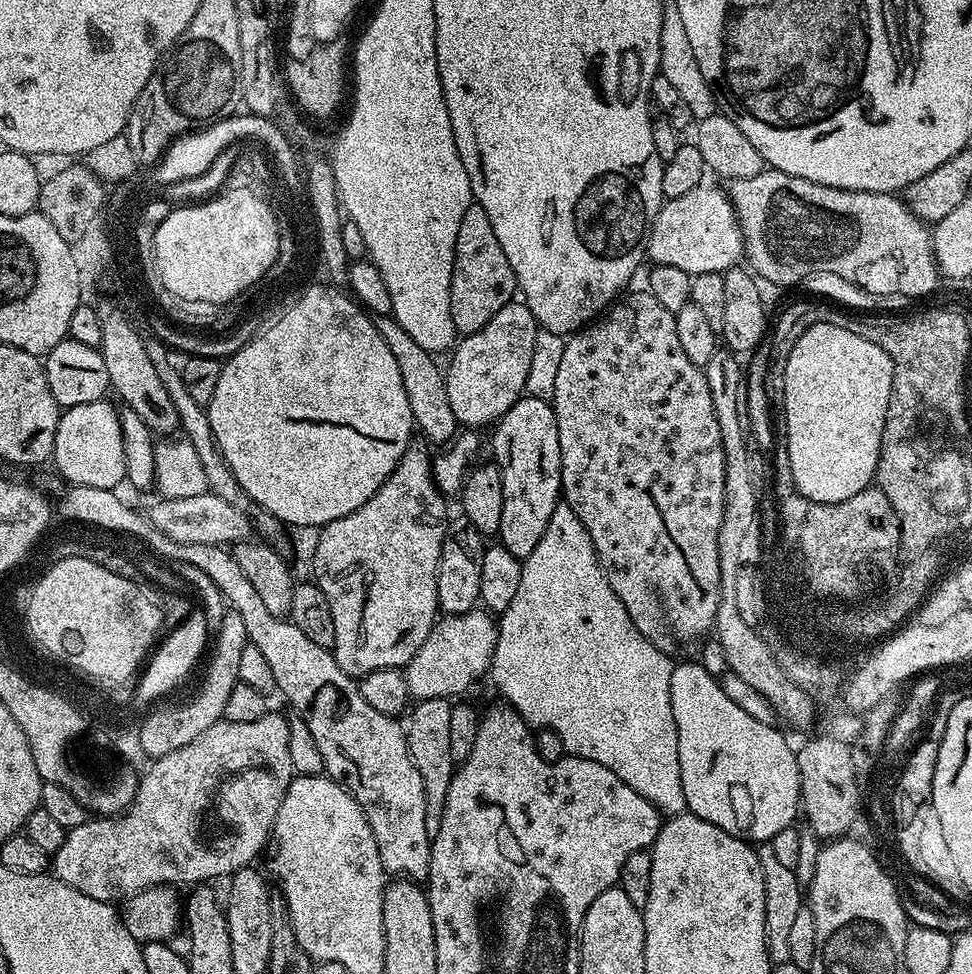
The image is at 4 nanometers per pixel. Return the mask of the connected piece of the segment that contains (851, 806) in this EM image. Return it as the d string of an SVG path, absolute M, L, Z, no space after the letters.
M823 734L795 749L800 775L800 802L802 816L808 819L807 827L813 836L831 842L836 836L845 835L851 824L857 823L862 812L862 791L856 784L858 767L852 761L852 749L846 741Z

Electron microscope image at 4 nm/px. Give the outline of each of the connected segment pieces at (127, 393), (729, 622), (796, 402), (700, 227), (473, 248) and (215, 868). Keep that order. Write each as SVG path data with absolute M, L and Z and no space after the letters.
M112 308L103 313L99 350L106 362L111 391L120 395L120 402L125 407L142 417L142 422L150 426L153 434L172 434L180 427L178 410L174 410L174 402L170 402L170 394L166 394L166 382L158 378L158 370L154 370L154 362L150 362L150 354L146 354L144 342L145 337L140 336L139 330L118 309Z
M728 590L721 591L718 602L718 614L714 625L714 637L720 643L720 648L724 651L724 660L729 664L731 675L740 676L742 682L754 686L762 698L766 698L772 703L776 710L776 715L786 723L792 723L796 728L804 728L808 723L813 723L817 715L811 713L809 705L810 698L805 698L803 693L798 692L792 684L788 684L785 676L775 660L771 645L757 629L745 625L745 619L738 614L738 606L733 600L733 593Z
M812 325L794 342L794 348L790 351L789 361L786 362L785 368L785 428L782 432L789 448L791 473L794 476L796 489L806 499L815 503L842 502L846 498L854 498L854 494L858 494L858 490L869 487L875 481L882 430L886 422L886 410L890 406L893 378L894 366L890 354L886 354L886 350L882 350L882 346L876 346L873 342L866 341L853 331L834 325Z
M701 186L690 190L690 194L682 194L682 198L667 201L661 207L658 215L652 219L652 230L648 233L646 256L653 265L678 266L678 270L686 270L693 277L711 272L725 273L730 268L737 267L744 256L744 239L740 223L736 217L736 209L728 199L723 187L708 188Z
M473 202L458 225L456 257L450 278L450 318L454 318L457 333L465 337L482 330L498 310L513 303L517 292L516 275L494 235L490 217L480 204Z
M276 710L269 712L262 718L254 722L230 722L229 720L219 720L210 730L198 734L194 742L182 746L182 750L174 750L174 754L157 756L151 761L148 773L140 776L140 785L136 788L136 796L133 802L124 812L115 818L85 818L82 826L74 826L64 833L62 846L58 846L56 852L51 853L50 868L56 879L66 882L66 886L74 886L74 890L82 890L95 900L101 900L107 904L126 902L130 897L138 895L142 890L157 886L200 886L205 882L216 882L219 876L223 878L231 877L233 872L239 868L249 867L252 860L264 848L264 843L269 843L276 827L276 815L278 806L282 806L282 798L286 798L286 790L290 782L294 779L292 763L290 762L290 730L288 729L289 717L279 716Z

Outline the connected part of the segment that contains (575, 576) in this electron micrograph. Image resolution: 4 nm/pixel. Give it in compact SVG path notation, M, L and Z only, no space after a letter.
M559 503L550 514L550 522L546 522L546 534L538 538L538 546L530 550L530 554L522 560L522 582L518 582L518 591L514 594L514 602L506 606L504 612L498 616L498 642L494 650L494 658L490 669L490 677L496 683L496 688L501 692L508 707L513 708L526 723L533 729L549 728L562 738L562 746L565 753L582 758L590 758L598 762L598 766L606 766L630 790L638 790L642 798L646 798L661 813L668 816L679 816L688 807L686 794L682 790L682 770L678 766L678 730L674 726L674 710L670 710L670 674L672 673L673 661L668 661L669 653L665 649L654 646L634 626L630 614L626 614L626 606L614 594L610 582L604 577L604 571L600 565L600 559L596 557L594 546L590 542L590 534L582 522L578 522L578 514L570 510L566 503Z

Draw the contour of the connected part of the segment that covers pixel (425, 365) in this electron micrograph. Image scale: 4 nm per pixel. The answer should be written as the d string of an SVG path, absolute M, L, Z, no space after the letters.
M375 316L375 329L386 342L390 349L390 354L394 355L394 360L398 363L398 370L402 375L402 386L405 387L406 398L409 399L410 410L413 423L417 429L422 430L426 436L425 441L431 445L440 444L446 446L455 439L459 424L454 418L454 412L450 407L450 400L446 395L445 373L443 369L436 364L437 360L433 353L422 349L414 338L407 334L402 326L398 325L396 319L391 316Z

